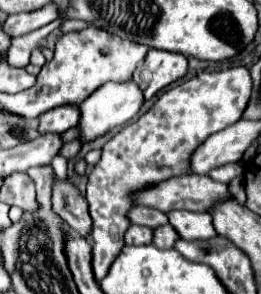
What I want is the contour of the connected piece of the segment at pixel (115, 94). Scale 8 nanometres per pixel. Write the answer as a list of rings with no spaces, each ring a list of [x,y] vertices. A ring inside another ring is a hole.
[[[128,81],[128,83],[108,83],[108,85],[102,85],[100,89],[96,89],[96,93],[92,93],[78,109],[80,109],[80,121],[76,125],[76,129],[80,131],[80,137],[78,141],[80,143],[90,143],[98,137],[102,137],[104,133],[108,133],[110,129],[118,127],[118,125],[124,125],[128,123],[130,119],[134,119],[140,111],[144,103],[144,97],[138,89],[138,85],[134,81]]]

